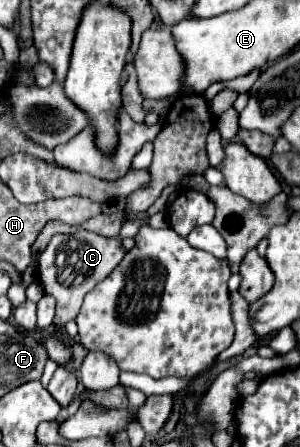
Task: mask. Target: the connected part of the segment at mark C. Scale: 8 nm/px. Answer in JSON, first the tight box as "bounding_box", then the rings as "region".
{"bounding_box":[38,231,126,331],"region":[[[78,231],[72,235],[62,235],[56,233],[46,249],[38,255],[38,281],[44,287],[44,293],[52,295],[56,299],[56,315],[54,315],[54,327],[58,331],[64,331],[66,323],[76,319],[82,299],[92,287],[108,277],[114,267],[122,261],[126,249],[122,247],[120,239],[112,237],[100,237],[90,231]]]}

